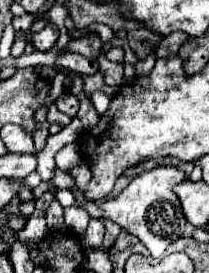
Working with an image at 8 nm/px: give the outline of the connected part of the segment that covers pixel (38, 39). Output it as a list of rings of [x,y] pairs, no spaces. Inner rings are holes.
[[[50,23],[48,27],[44,27],[42,31],[38,31],[38,33],[32,37],[32,45],[36,47],[36,51],[48,51],[48,49],[52,49],[52,47],[56,45],[58,35],[60,35],[58,27],[56,27],[54,23]]]

